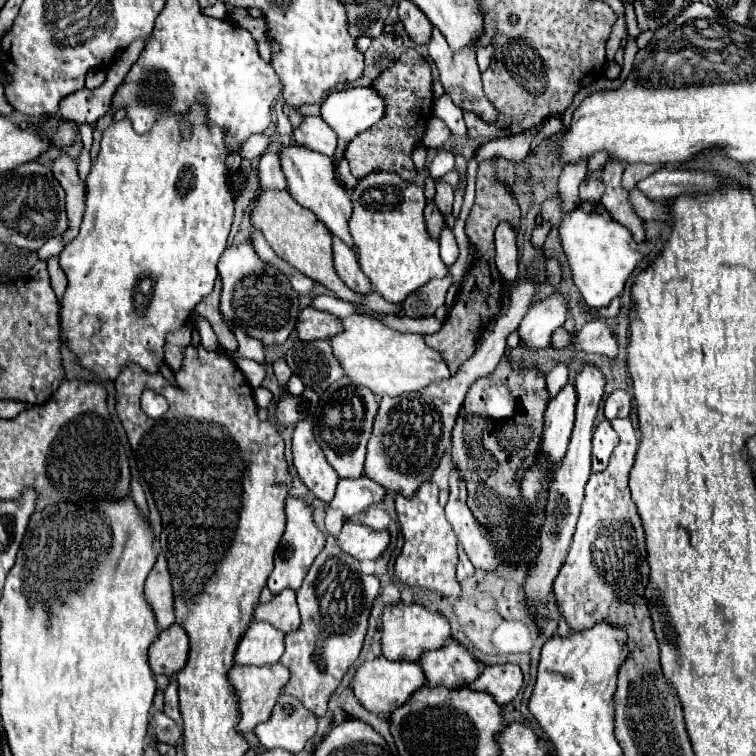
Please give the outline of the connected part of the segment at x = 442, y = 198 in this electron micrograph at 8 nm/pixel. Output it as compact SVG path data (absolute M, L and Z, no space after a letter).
M440 182L436 186L436 198L434 198L434 202L436 202L436 206L438 206L438 210L440 210L440 214L444 218L448 218L452 214L452 200L454 200L452 186L446 184L446 182Z

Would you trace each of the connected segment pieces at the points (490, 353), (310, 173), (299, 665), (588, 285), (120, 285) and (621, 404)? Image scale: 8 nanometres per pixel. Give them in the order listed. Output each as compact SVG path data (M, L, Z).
M532 282L522 284L520 288L512 290L510 294L510 310L506 314L498 314L494 320L490 320L488 328L482 334L482 342L474 356L466 360L456 374L452 374L446 380L440 380L438 384L426 386L422 392L410 392L404 396L384 396L378 406L378 416L374 418L374 428L368 440L368 452L366 452L366 464L364 474L374 478L378 484L382 484L386 490L400 492L402 496L412 496L412 492L430 478L430 474L436 470L442 452L446 448L446 442L450 442L452 428L456 424L458 412L464 404L466 392L470 390L470 384L474 380L488 376L488 372L494 372L498 362L502 360L506 352L506 336L516 330L522 316L530 308L534 296Z
M282 144L278 152L278 160L280 160L282 174L286 178L286 184L288 184L286 190L290 192L290 196L304 208L312 210L318 216L318 220L324 222L324 226L334 236L338 236L350 248L354 248L352 236L348 232L348 218L352 214L352 202L350 202L350 194L344 190L344 186L336 178L336 166L332 158L322 156L320 152L314 152L310 148L296 146L296 144Z
M314 504L312 516L314 524L318 524L326 536L326 546L310 566L302 588L296 592L302 622L298 630L286 634L286 650L280 658L280 664L290 668L290 680L284 686L284 692L296 696L316 716L322 716L326 712L330 694L336 690L342 676L362 650L370 606L378 594L380 582L376 576L362 574L360 564L348 554L342 554L336 538L324 528L322 506Z
M582 202L562 220L560 246L568 260L572 280L580 290L584 302L590 308L602 308L608 306L612 298L620 296L624 282L628 280L636 264L642 260L642 256L650 252L652 244L650 242L636 244L630 232L622 224L612 220L612 216L602 204Z
M192 104L190 122L194 126L194 132L190 138L180 136L178 116L164 116L164 114L158 116L158 122L146 134L136 134L128 120L112 122L102 134L100 154L94 160L92 170L86 178L86 210L84 210L84 218L80 224L80 232L60 254L60 268L64 270L68 278L68 286L60 302L60 336L62 336L62 342L68 346L68 350L74 352L74 356L80 360L80 366L90 370L94 376L98 376L100 382L116 380L126 364L138 364L142 370L150 374L158 374L160 364L164 364L166 336L170 332L176 332L176 328L182 328L182 324L186 324L188 318L192 316L194 306L202 298L206 298L214 288L214 282L218 276L216 264L228 246L226 240L228 240L228 232L232 226L232 218L234 218L234 196L230 192L230 180L228 180L228 172L224 166L228 150L224 146L224 132L216 126L206 124L202 104Z
M612 392L604 400L604 416L606 420L626 418L630 414L630 406L632 406L632 396L628 392Z

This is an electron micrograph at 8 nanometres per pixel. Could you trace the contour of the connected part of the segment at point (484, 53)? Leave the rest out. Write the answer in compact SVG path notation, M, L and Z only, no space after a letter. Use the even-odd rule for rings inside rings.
M492 45L486 48L479 48L476 51L476 59L481 73L487 70L492 62L492 55L494 55L494 47Z

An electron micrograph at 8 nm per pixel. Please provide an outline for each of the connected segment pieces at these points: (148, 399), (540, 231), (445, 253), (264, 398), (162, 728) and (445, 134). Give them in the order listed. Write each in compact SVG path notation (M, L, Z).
M144 392L142 394L142 410L150 418L162 418L168 410L168 404L164 398L156 396L154 392Z
M542 222L541 225L537 226L531 236L531 243L533 247L537 249L543 248L545 239L551 230L550 222Z
M444 226L442 234L440 234L440 258L446 266L452 266L458 258L458 244L456 244L456 238L448 226Z
M258 387L253 390L253 397L259 408L267 408L272 402L272 393L264 387Z
M158 712L154 714L154 724L152 724L152 736L156 742L166 742L166 744L176 744L178 738L182 736L182 726L176 724L172 718L166 714Z
M434 116L434 120L430 120L430 124L426 128L424 146L428 146L428 148L440 148L446 140L450 140L450 136L452 136L452 132L444 124L444 120L440 120L440 118Z

